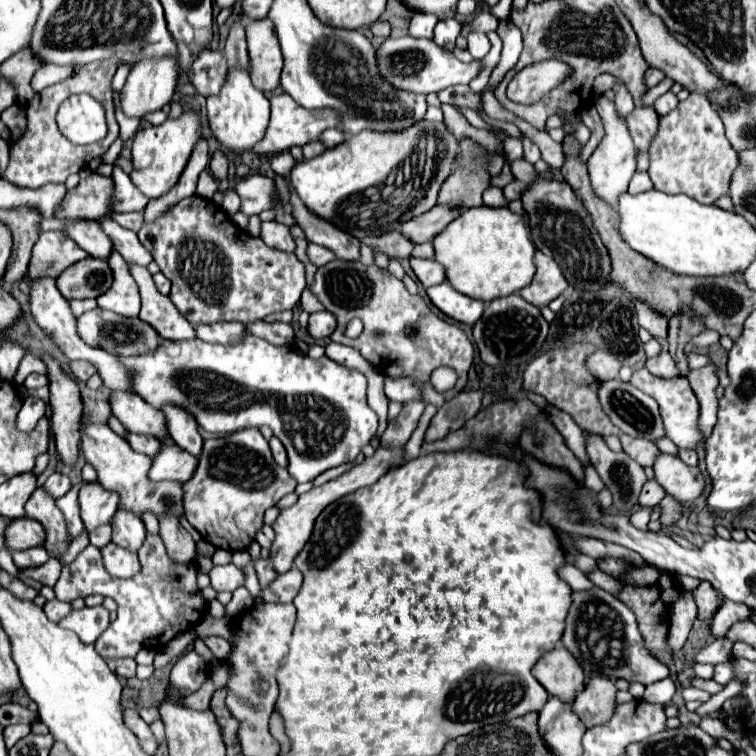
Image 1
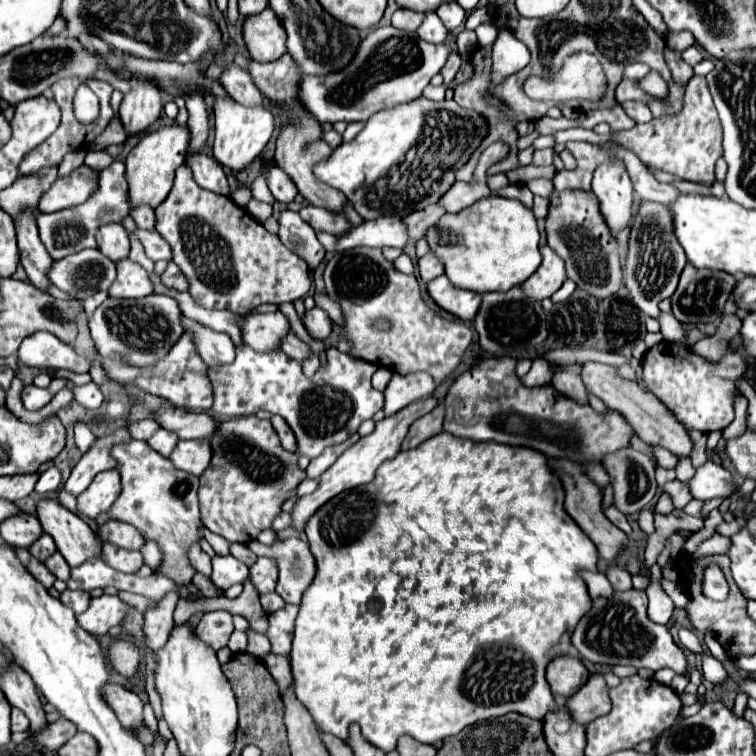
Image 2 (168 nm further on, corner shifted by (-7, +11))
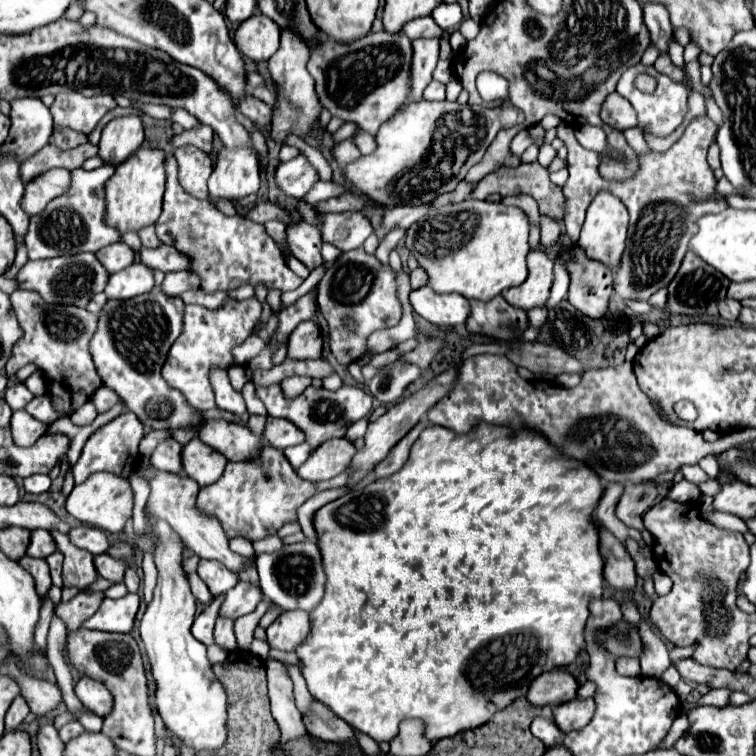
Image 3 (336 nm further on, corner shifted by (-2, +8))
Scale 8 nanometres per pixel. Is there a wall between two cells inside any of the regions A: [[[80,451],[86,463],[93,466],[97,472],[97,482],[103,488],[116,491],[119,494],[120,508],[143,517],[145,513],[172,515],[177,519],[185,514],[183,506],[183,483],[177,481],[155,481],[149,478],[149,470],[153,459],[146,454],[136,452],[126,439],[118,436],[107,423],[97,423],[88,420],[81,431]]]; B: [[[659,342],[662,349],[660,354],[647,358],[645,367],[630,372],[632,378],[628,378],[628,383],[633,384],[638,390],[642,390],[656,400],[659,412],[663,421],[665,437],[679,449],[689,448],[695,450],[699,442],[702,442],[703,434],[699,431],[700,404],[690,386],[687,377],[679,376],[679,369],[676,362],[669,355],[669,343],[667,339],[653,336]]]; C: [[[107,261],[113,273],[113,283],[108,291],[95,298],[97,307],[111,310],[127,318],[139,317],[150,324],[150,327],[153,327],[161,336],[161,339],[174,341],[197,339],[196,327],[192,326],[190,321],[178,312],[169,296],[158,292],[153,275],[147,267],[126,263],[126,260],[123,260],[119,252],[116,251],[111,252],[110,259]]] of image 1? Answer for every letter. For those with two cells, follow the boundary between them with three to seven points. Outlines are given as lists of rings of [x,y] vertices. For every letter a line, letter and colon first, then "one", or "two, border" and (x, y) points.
A: one
B: two, border (645, 367), (657, 376), (670, 377), (678, 375)
C: two, border (129, 264), (130, 274), (137, 284), (140, 296), (139, 316)

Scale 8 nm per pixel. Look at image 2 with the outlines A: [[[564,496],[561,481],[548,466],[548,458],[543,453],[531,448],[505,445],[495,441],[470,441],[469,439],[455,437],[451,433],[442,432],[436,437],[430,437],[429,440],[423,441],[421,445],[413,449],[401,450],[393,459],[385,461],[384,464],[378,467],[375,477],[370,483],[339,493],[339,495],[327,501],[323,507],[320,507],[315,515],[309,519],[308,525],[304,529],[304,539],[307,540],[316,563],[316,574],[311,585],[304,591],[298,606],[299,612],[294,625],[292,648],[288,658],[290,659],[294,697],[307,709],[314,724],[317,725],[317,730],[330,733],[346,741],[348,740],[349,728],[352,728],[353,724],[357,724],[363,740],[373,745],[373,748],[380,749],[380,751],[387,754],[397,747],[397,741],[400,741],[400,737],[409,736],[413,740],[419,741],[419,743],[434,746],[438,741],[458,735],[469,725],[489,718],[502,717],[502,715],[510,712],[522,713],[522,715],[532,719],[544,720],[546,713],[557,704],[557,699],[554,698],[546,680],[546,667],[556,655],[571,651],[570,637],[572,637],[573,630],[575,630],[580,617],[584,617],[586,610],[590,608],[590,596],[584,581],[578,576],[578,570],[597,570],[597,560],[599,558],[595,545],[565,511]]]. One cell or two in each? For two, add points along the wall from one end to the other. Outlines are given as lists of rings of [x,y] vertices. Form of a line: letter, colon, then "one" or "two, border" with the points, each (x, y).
A: one

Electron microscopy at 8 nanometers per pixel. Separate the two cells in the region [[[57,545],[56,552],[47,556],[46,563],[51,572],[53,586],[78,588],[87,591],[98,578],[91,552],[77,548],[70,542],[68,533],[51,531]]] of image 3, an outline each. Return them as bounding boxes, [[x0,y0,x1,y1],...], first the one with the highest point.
[[51,531,98,591],[46,549,64,587]]

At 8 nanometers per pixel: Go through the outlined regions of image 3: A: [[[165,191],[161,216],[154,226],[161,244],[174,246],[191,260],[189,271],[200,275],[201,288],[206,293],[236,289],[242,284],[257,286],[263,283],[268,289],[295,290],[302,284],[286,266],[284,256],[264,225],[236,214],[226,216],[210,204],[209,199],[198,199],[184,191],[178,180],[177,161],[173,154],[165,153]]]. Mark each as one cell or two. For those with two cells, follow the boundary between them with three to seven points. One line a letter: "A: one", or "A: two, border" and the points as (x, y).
A: one

